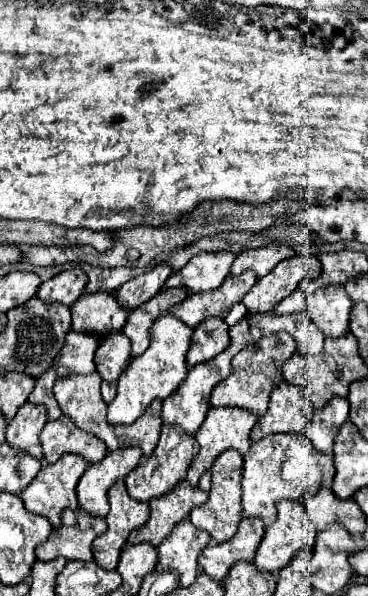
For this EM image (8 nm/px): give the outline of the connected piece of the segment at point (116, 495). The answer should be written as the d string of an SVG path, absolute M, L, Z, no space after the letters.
M116 482L110 488L108 502L110 502L110 512L106 516L108 530L104 536L96 538L94 558L100 568L116 570L130 532L142 528L144 522L148 522L150 508L146 502L134 502L126 492L124 482Z

